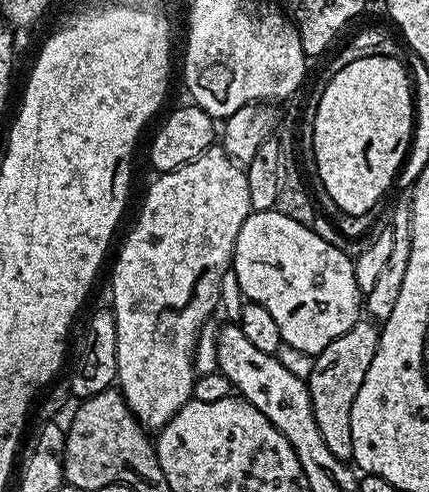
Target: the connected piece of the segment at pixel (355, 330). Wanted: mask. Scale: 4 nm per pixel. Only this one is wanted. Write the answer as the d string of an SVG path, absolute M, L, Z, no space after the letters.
M357 320L343 335L339 335L339 339L327 343L327 347L314 356L313 370L307 378L315 423L319 423L319 435L323 435L323 443L327 443L331 455L346 463L353 460L351 403L355 403L355 395L359 395L359 387L363 387L367 367L371 367L371 359L375 359L380 338L378 326L372 320Z

